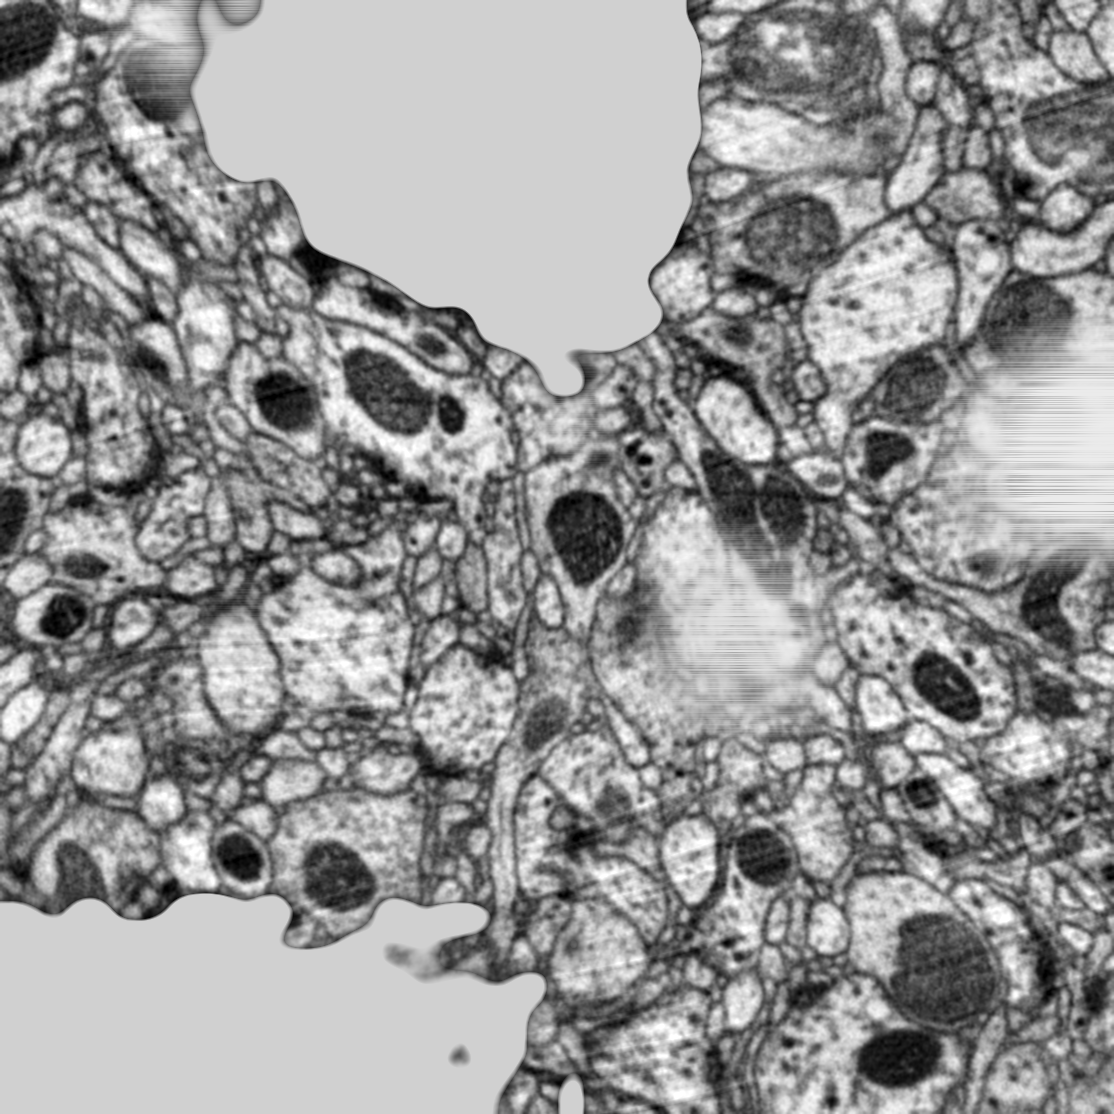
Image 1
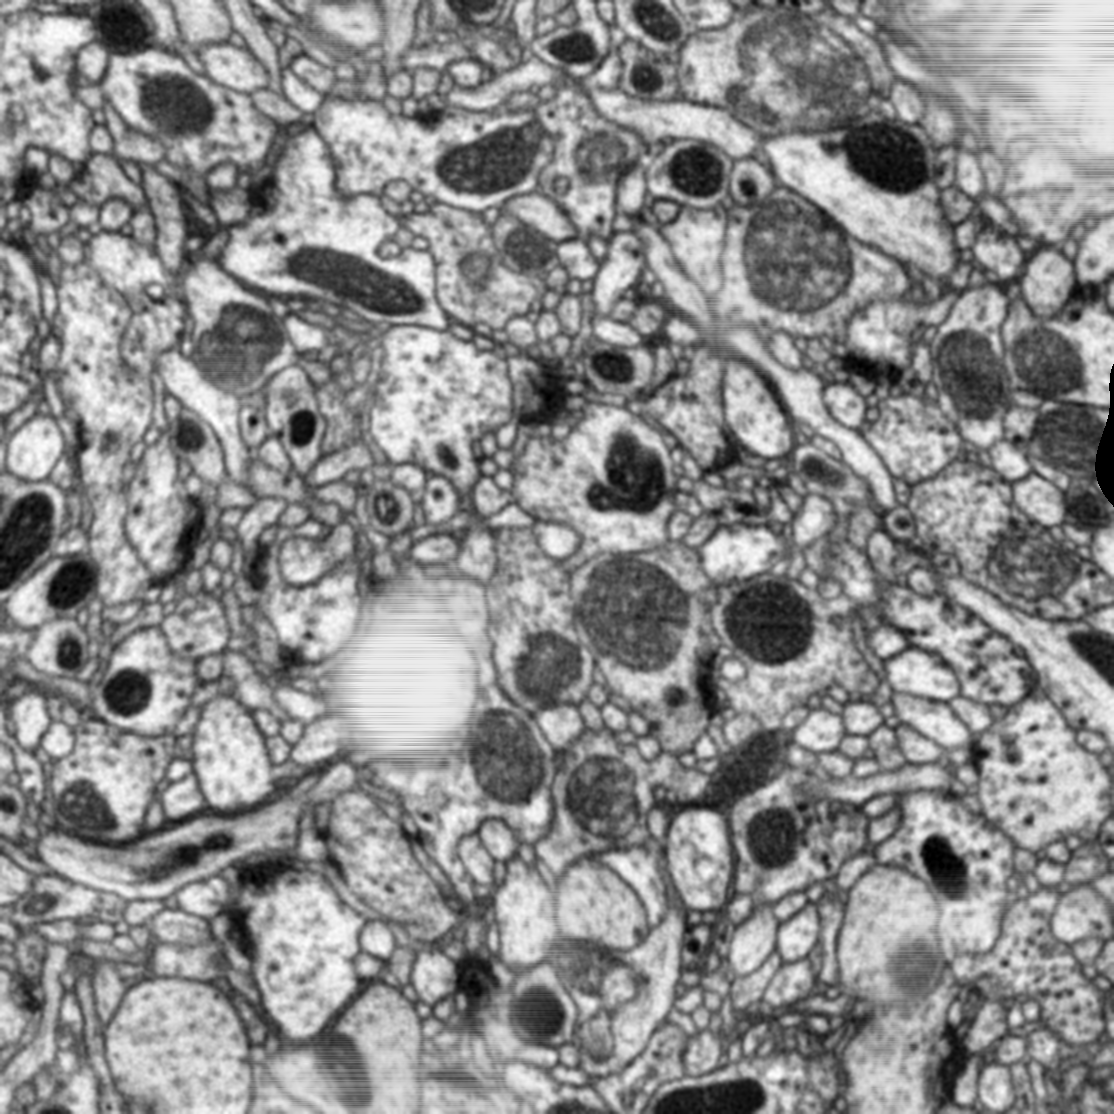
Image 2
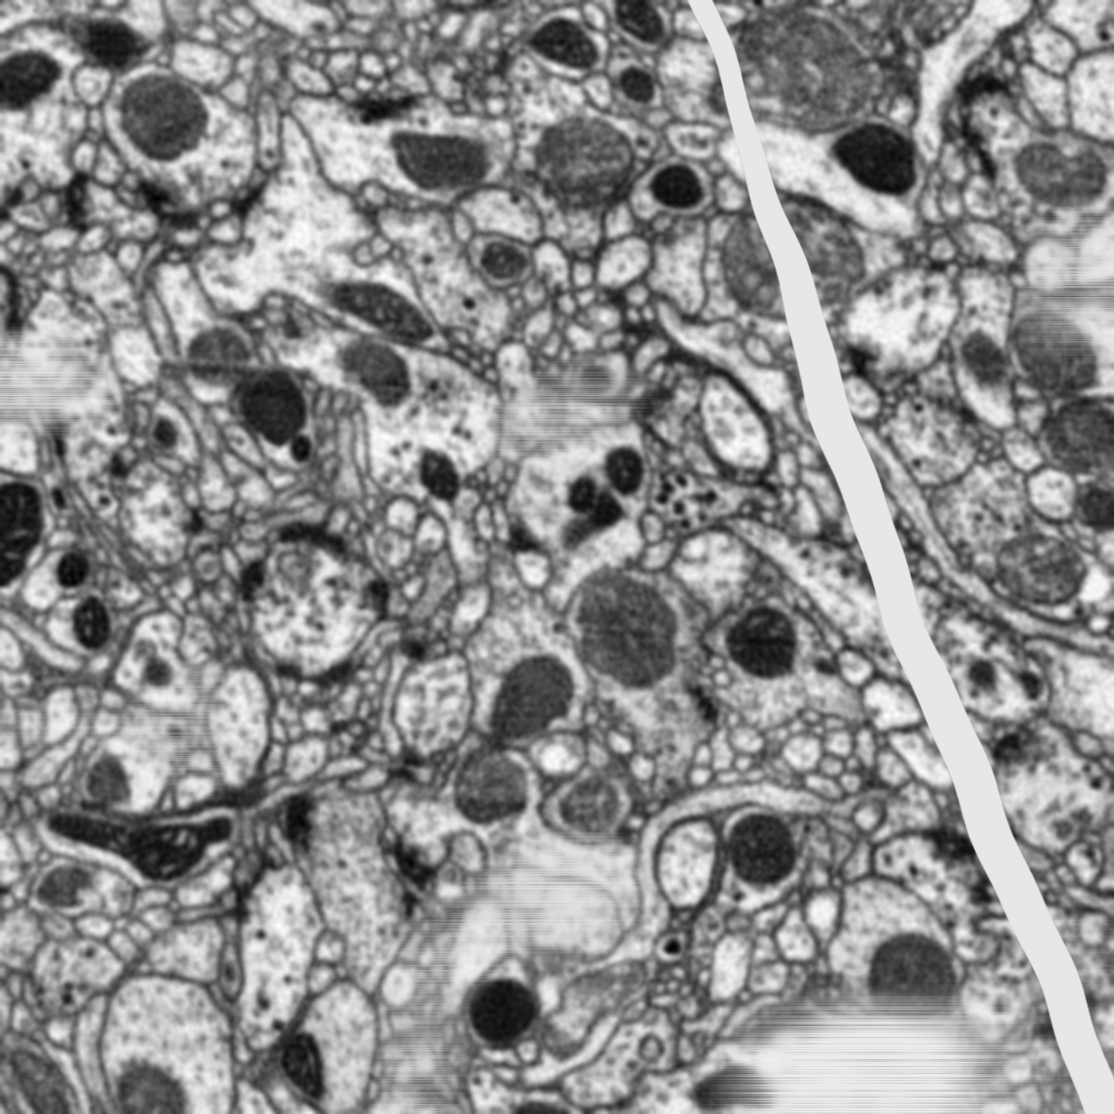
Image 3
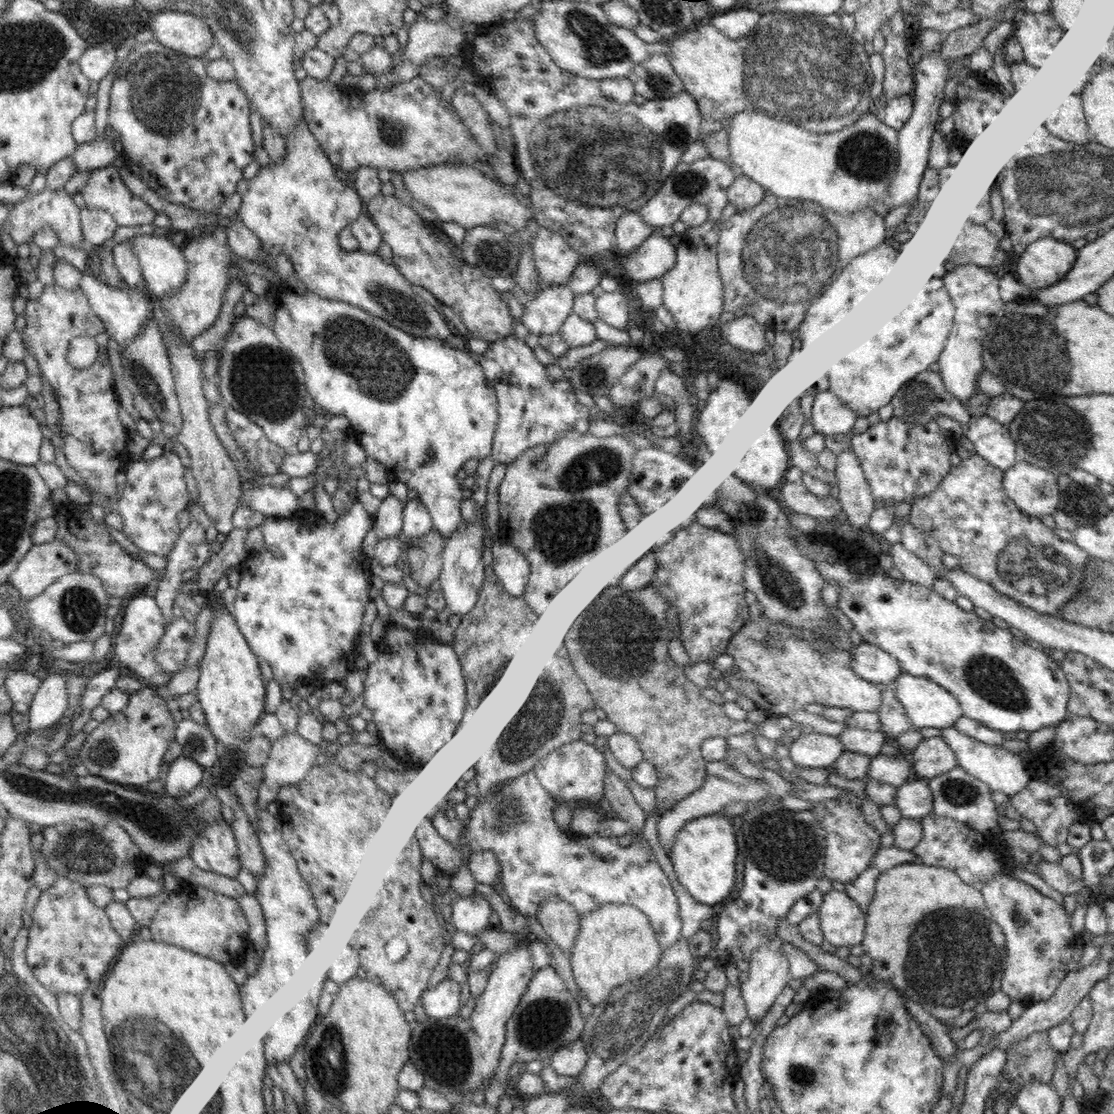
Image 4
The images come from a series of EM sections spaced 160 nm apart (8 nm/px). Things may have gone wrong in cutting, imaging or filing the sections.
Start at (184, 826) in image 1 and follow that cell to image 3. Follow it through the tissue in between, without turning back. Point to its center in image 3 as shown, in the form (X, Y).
(207, 889)

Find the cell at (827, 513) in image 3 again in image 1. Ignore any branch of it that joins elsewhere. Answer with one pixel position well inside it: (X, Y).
(754, 345)

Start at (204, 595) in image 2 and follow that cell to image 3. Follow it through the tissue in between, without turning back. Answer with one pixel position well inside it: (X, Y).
(197, 646)

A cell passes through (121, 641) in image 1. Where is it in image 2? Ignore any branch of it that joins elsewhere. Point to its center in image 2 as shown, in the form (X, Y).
(143, 691)

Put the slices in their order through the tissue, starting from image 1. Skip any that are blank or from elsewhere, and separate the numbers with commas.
1, 4, 3, 2

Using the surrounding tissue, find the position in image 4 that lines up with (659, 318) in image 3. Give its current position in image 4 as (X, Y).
(671, 317)

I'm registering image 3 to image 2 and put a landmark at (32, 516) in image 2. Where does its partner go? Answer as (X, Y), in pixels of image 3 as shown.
(27, 510)

